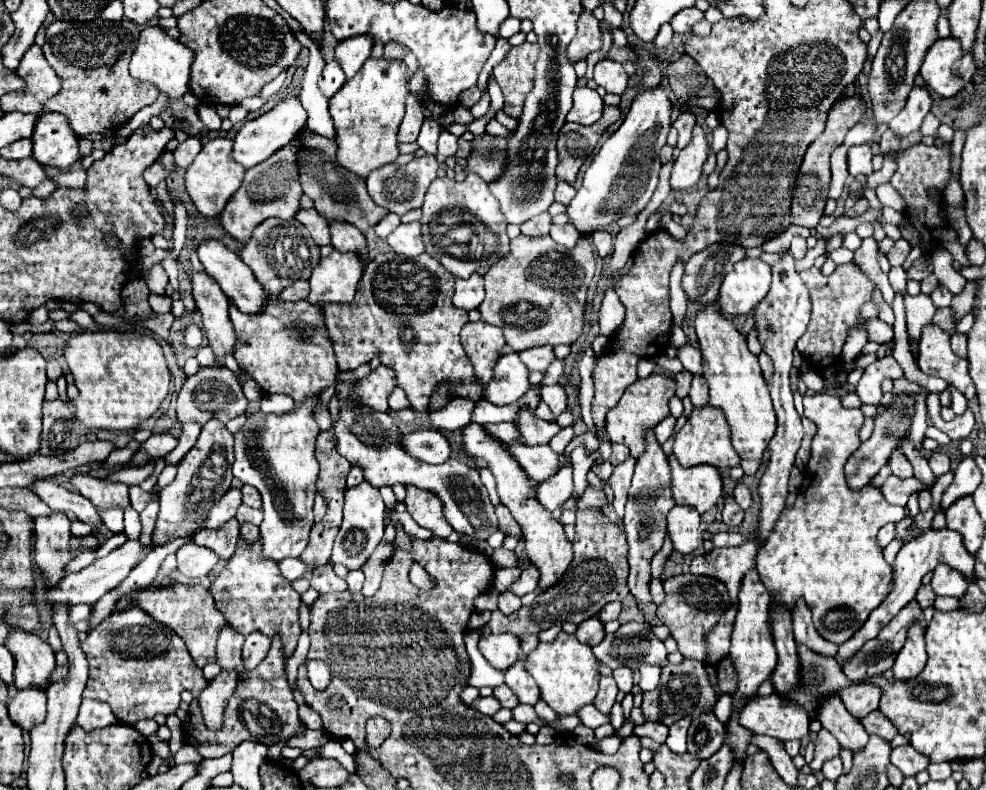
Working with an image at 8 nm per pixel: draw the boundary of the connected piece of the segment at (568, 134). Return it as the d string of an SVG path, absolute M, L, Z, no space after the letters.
M605 106L603 116L593 126L581 126L567 122L557 138L557 152L559 152L559 166L557 166L557 178L573 184L577 178L579 168L583 166L585 158L593 152L597 140L601 134L617 122L621 116L621 110L617 106Z

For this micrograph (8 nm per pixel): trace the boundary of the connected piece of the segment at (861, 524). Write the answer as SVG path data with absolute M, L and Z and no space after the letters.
M817 393L803 398L804 416L817 424L817 434L811 446L811 460L807 464L807 474L799 496L791 508L785 508L769 534L767 544L757 554L757 572L767 586L767 590L775 596L777 604L785 604L793 608L795 600L803 596L807 606L813 612L813 622L817 632L835 644L847 642L857 628L865 624L869 614L885 600L887 588L891 582L891 568L883 558L881 548L877 546L877 532L887 522L897 522L905 516L903 508L891 506L879 488L865 486L861 490L849 490L843 474L845 460L851 452L855 452L861 444L859 428L863 424L860 409L847 409L842 406L840 398L828 393Z

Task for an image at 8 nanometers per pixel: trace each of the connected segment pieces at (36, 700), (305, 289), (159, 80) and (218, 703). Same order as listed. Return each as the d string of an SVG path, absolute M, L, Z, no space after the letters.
M23 688L17 690L15 698L9 702L9 716L17 726L31 730L35 724L45 720L45 708L47 708L45 690Z
M297 280L297 284L291 284L279 294L279 300L285 302L295 302L295 300L305 300L309 295L309 282L307 280Z
M145 26L145 30L139 36L137 48L131 56L131 76L143 82L149 82L159 88L159 92L167 94L169 100L181 98L185 92L189 92L189 72L193 64L193 50L183 46L181 42L169 38L159 26Z
M221 670L217 678L213 678L205 690L199 694L203 718L209 730L219 730L223 722L223 708L229 700L229 696L235 692L237 686L237 672L225 672Z

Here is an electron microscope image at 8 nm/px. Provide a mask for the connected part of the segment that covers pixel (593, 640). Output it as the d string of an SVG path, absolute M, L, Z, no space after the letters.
M589 618L585 622L579 624L577 628L577 640L581 644L587 644L587 646L597 646L597 642L601 642L605 638L605 630L603 630L603 622L599 618Z

